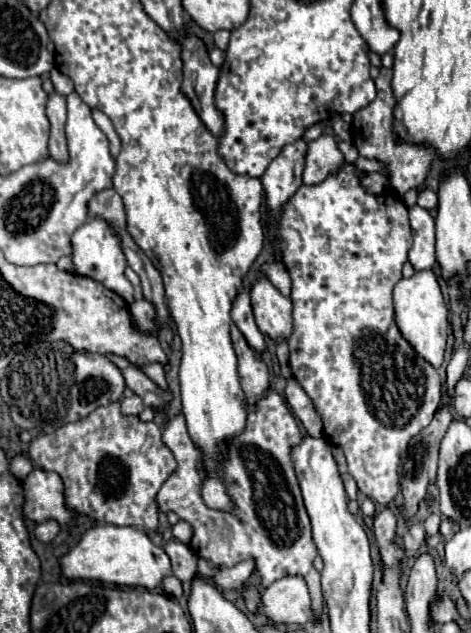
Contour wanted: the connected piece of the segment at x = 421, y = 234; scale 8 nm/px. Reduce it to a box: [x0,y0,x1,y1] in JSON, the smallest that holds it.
[409,205,435,271]

